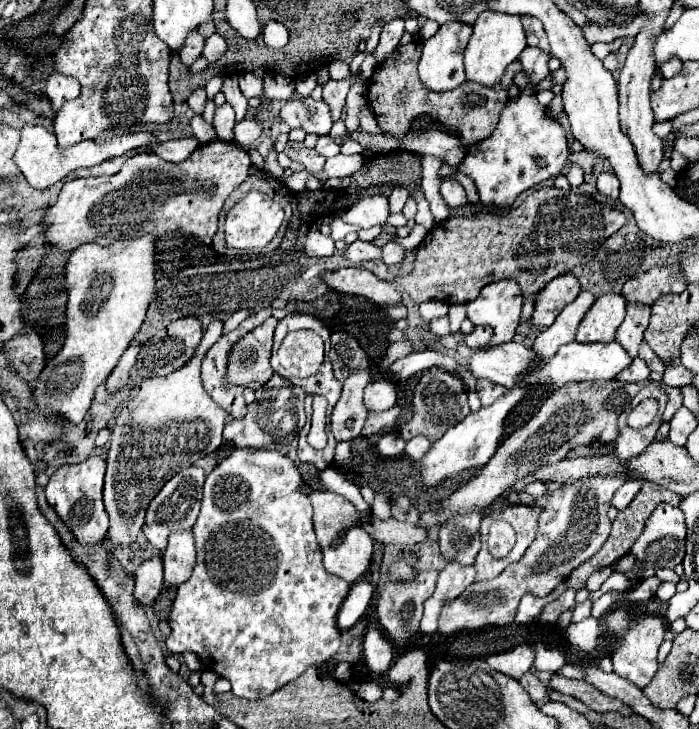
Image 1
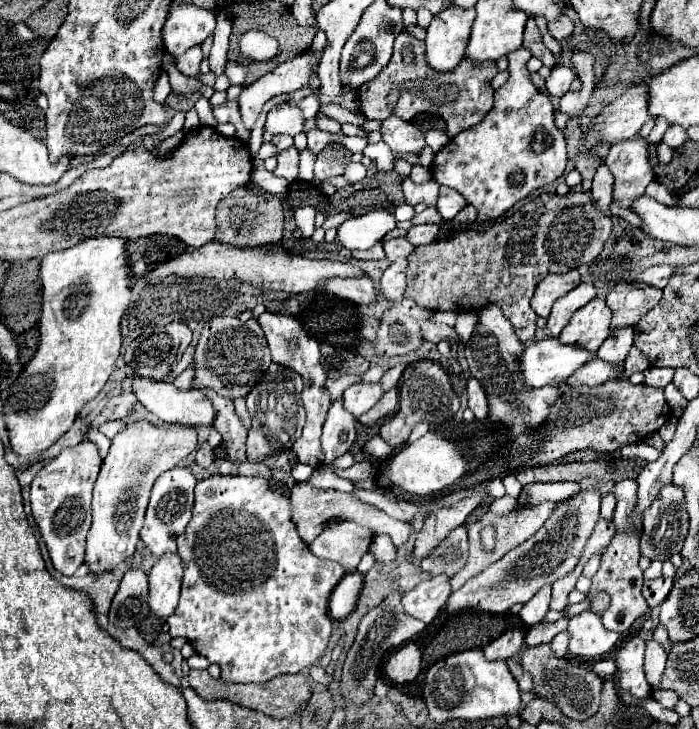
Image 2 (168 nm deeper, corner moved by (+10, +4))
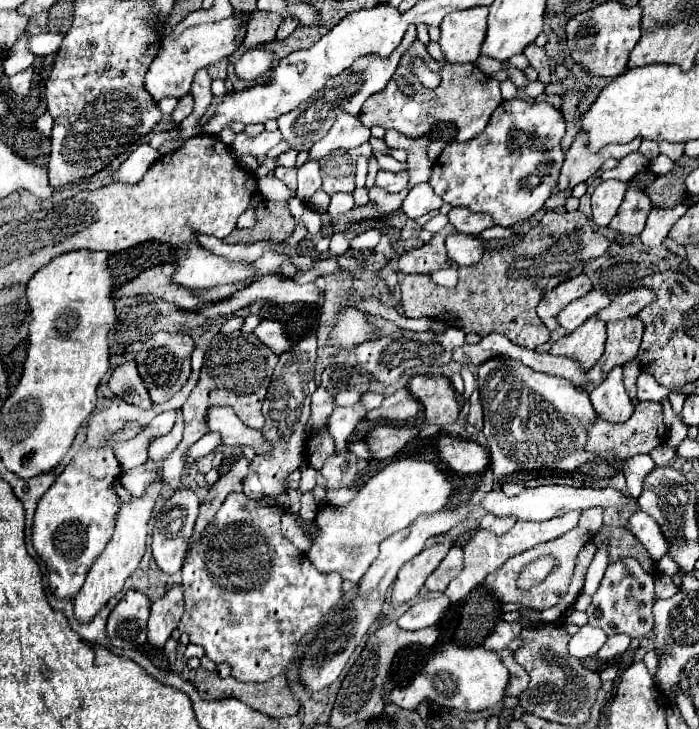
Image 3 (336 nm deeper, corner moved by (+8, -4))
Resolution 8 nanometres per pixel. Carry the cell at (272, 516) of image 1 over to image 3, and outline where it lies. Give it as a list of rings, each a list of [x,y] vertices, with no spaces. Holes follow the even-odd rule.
[[[230,494],[182,566],[184,616],[178,630],[186,632],[192,644],[202,646],[216,664],[228,662],[232,676],[240,682],[266,682],[276,674],[284,674],[294,662],[300,638],[342,598],[340,576],[336,572],[330,576],[316,572],[308,558],[282,536],[280,518],[282,510],[276,506],[264,506],[244,494]]]

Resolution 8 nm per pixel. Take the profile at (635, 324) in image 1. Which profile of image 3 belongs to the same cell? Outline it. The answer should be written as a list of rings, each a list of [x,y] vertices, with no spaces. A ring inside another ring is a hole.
[[[622,368],[612,370],[606,380],[590,394],[594,410],[608,422],[624,422],[632,416],[634,406],[622,384]]]

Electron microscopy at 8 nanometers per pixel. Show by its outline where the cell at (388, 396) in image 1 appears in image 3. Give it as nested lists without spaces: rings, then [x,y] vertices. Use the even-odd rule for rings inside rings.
[[[360,404],[348,406],[348,408],[334,408],[328,420],[328,432],[336,442],[338,452],[344,452],[348,436],[356,428],[356,424],[366,416],[366,408]]]

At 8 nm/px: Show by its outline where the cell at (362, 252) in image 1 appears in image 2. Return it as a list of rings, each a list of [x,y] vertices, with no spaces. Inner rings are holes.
[[[376,242],[368,250],[352,250],[352,256],[354,258],[362,258],[362,260],[382,260],[384,258],[384,250],[382,250],[382,244]]]

